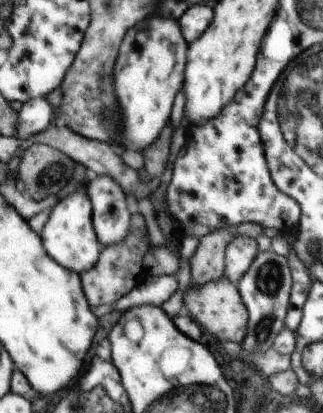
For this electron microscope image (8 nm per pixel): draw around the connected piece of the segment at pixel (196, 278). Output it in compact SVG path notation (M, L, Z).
M246 223L238 226L238 228L212 229L210 233L200 237L195 253L189 260L192 273L190 287L201 287L207 282L222 277L225 271L227 246L240 235L257 238L263 234L262 229L260 226Z

